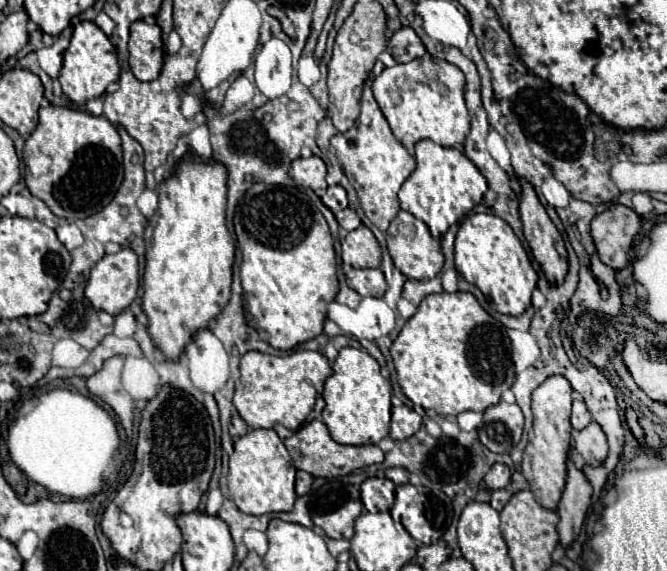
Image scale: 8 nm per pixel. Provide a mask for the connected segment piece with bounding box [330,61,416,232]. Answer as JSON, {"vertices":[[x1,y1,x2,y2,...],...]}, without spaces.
{"vertices":[[377,61,372,70,372,76,364,82,362,110,356,120,356,126,352,126,344,134,336,134,330,140,330,150,334,150,336,158,340,160,342,168,344,168,344,174,348,176,350,184,354,186,364,214,382,232,388,230,392,218,396,218,396,214,400,212,400,204,396,198,398,190,416,168,414,156,408,154,408,150,394,138,390,126,388,126,384,114,380,112,380,108,372,96,372,90,370,90,372,78,380,75,384,68,382,62]]}

